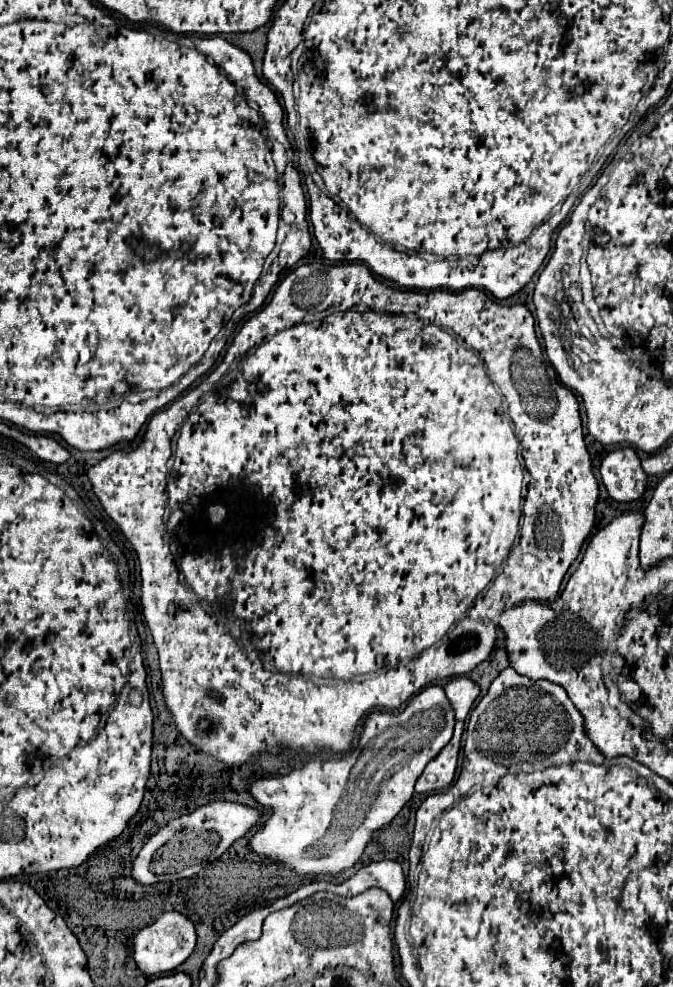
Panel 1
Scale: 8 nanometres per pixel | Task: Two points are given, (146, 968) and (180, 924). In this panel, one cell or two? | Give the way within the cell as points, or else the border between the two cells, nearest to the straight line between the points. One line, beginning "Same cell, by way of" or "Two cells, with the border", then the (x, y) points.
Same cell, by way of (166, 949)

